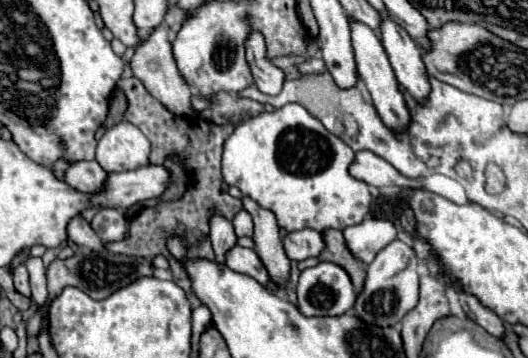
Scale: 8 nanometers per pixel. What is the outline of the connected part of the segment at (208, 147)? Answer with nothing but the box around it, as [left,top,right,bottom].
[107,78,243,260]

